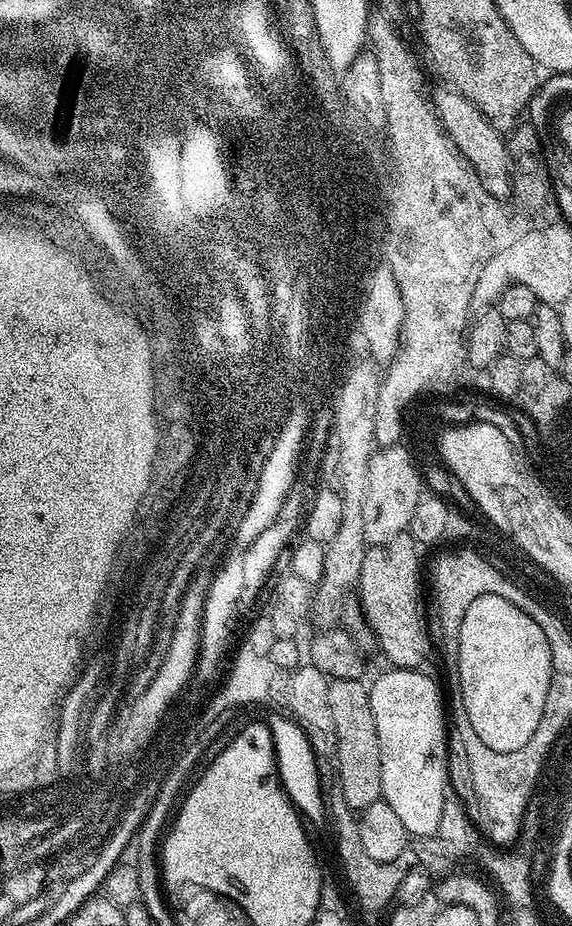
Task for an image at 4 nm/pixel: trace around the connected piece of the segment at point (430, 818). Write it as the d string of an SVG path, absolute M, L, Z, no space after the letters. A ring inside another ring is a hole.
M389 667L387 671L382 673L376 681L371 681L370 684L370 710L374 710L374 718L378 726L378 746L382 754L382 798L398 813L398 819L406 825L409 837L435 837L438 822L442 819L442 806L450 799L450 792L448 792L448 740L450 744L450 732L446 727L446 704L442 696L440 700L440 688L427 676L427 671L394 667Z

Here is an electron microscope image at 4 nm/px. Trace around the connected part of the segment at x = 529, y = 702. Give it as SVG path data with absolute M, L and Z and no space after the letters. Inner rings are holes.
M482 594L482 598L474 598L466 610L466 618L462 618L456 671L460 673L459 691L464 712L468 715L470 726L474 726L474 734L478 734L490 750L522 750L522 746L526 746L534 735L534 730L538 730L547 687L553 675L550 646L538 623L513 603L498 598L498 594Z

